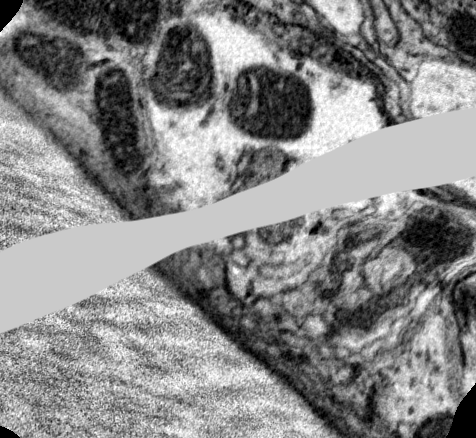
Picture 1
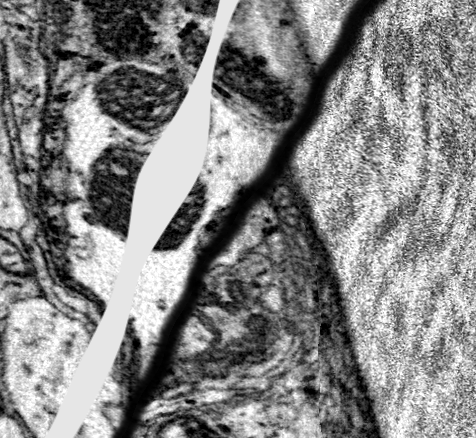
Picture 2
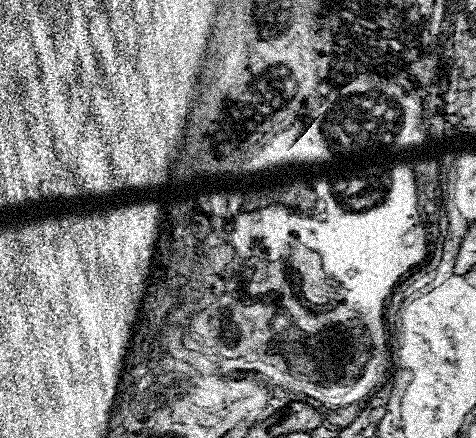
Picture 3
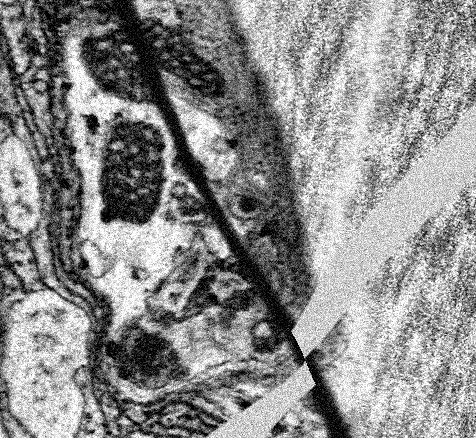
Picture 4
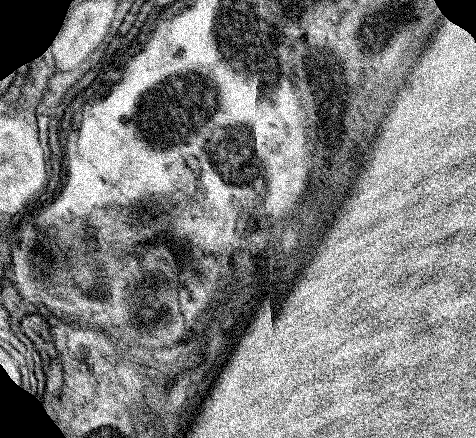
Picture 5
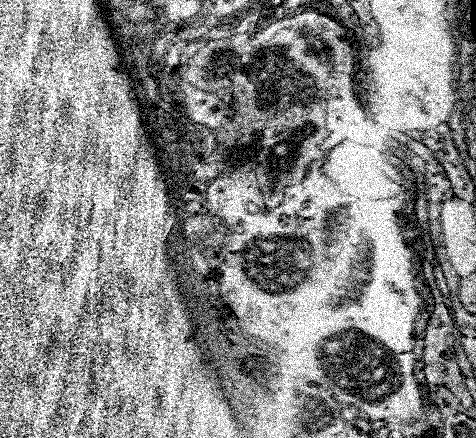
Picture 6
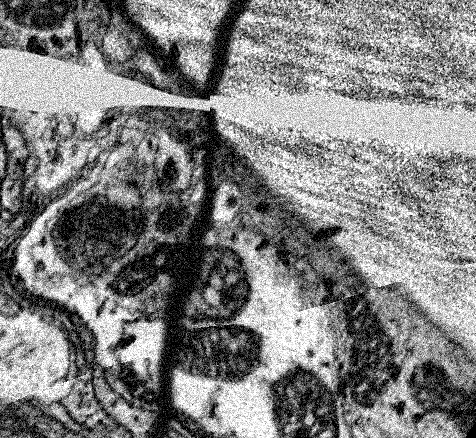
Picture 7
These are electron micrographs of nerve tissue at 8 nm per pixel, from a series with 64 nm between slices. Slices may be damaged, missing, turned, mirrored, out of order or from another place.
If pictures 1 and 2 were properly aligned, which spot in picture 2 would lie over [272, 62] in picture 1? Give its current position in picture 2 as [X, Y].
[86, 174]

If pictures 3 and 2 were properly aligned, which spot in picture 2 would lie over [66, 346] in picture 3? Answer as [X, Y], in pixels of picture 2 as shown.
[424, 395]

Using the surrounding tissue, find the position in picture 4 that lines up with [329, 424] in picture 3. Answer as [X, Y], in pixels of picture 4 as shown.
[148, 423]

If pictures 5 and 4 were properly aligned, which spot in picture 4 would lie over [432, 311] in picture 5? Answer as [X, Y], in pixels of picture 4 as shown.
[404, 137]

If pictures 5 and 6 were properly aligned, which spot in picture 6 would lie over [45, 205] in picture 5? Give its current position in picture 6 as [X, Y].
[357, 81]

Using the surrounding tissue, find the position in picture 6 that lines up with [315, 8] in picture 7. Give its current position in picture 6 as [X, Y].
[24, 221]

